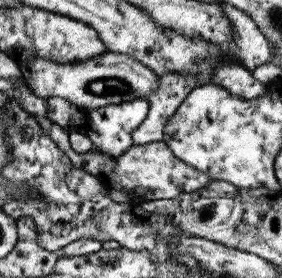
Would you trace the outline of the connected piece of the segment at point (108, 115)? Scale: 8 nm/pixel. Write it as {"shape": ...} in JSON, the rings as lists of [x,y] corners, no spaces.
{"shape":[[[54,96],[46,98],[45,101],[47,102],[47,118],[53,124],[57,124],[68,134],[80,133],[87,136],[93,144],[92,150],[100,151],[105,155],[111,154],[116,159],[133,145],[132,131],[147,117],[149,112],[149,102],[146,99],[101,106],[95,109],[78,106],[69,100]]]}

